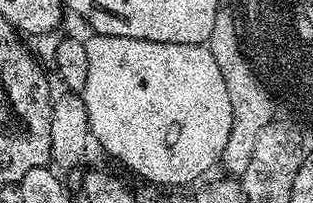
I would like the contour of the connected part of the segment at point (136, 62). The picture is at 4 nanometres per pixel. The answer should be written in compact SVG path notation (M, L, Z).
M97 33L89 36L89 38L84 41L88 74L86 75L86 87L82 96L85 107L88 108L88 123L95 144L97 141L110 156L117 157L126 168L133 169L140 176L140 179L161 187L188 185L191 181L196 180L196 182L199 182L204 177L202 175L207 169L217 168L222 151L226 147L226 139L230 139L232 112L230 111L230 95L226 95L226 83L222 79L222 71L218 71L218 63L214 63L214 55L208 50L207 44L158 43L146 39L111 37L105 33Z

